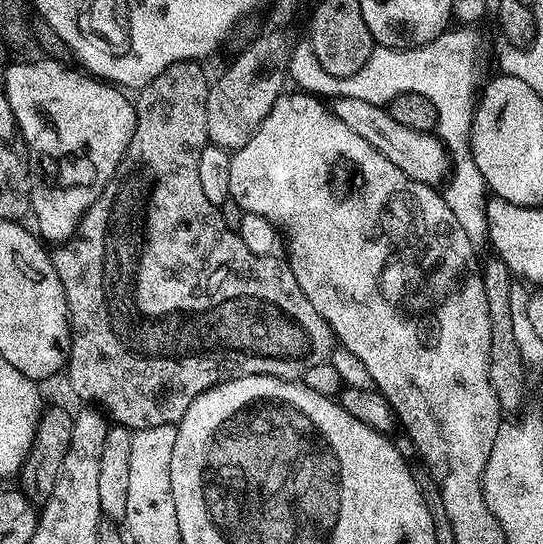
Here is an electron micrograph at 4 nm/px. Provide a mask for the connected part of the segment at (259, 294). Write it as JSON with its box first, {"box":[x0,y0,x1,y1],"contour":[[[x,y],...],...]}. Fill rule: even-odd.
{"box":[52,60,336,432],"contour":[[[198,60],[177,62],[164,68],[164,72],[156,76],[156,80],[142,87],[134,102],[136,128],[120,160],[118,171],[114,173],[114,180],[107,184],[96,204],[86,210],[80,223],[80,236],[61,245],[52,254],[56,276],[60,276],[60,284],[64,284],[64,296],[70,317],[70,360],[66,364],[65,377],[70,377],[70,386],[76,397],[86,401],[83,403],[101,408],[111,419],[114,417],[113,421],[117,425],[127,426],[132,432],[156,428],[160,424],[175,425],[184,416],[184,412],[188,412],[192,400],[196,400],[198,394],[231,378],[263,374],[273,378],[301,379],[308,368],[329,363],[330,353],[336,348],[332,328],[324,320],[324,316],[320,316],[320,312],[312,308],[312,303],[308,301],[308,296],[304,296],[300,284],[296,284],[296,276],[289,261],[282,259],[281,262],[278,256],[256,256],[248,252],[248,247],[244,240],[240,240],[237,229],[232,228],[231,223],[230,226],[226,223],[223,211],[214,206],[208,196],[204,196],[200,185],[198,154],[208,145],[206,101],[212,82],[209,77],[206,79],[206,70],[202,66],[205,65]]]}

